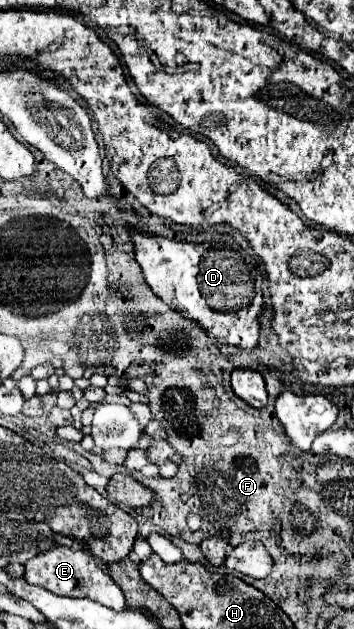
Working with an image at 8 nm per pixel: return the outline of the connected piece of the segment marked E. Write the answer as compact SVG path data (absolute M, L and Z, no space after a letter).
M66 546L52 548L52 550L32 558L30 562L26 562L24 578L30 584L42 586L54 594L90 598L90 600L100 602L104 606L110 606L114 610L122 610L126 604L124 594L120 592L120 586L112 580L112 576L106 572L106 568L94 556L88 556L86 550L82 552L82 550L74 550L74 548L66 548Z

